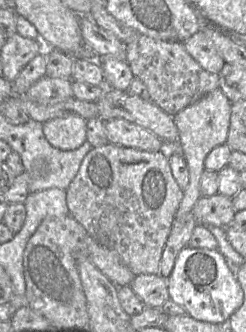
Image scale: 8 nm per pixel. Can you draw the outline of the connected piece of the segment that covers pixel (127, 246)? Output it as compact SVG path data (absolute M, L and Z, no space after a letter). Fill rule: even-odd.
M106 144L101 147L92 148L84 157L79 171L69 187L66 189L66 203L69 215L80 223L90 237L98 242L103 247L115 252L121 262L135 275L141 274L159 274L159 265L164 246L170 233L171 225L174 220L175 214L183 198L183 191L177 184L173 177L168 155L165 152L148 152L133 148L122 147L119 145Z

